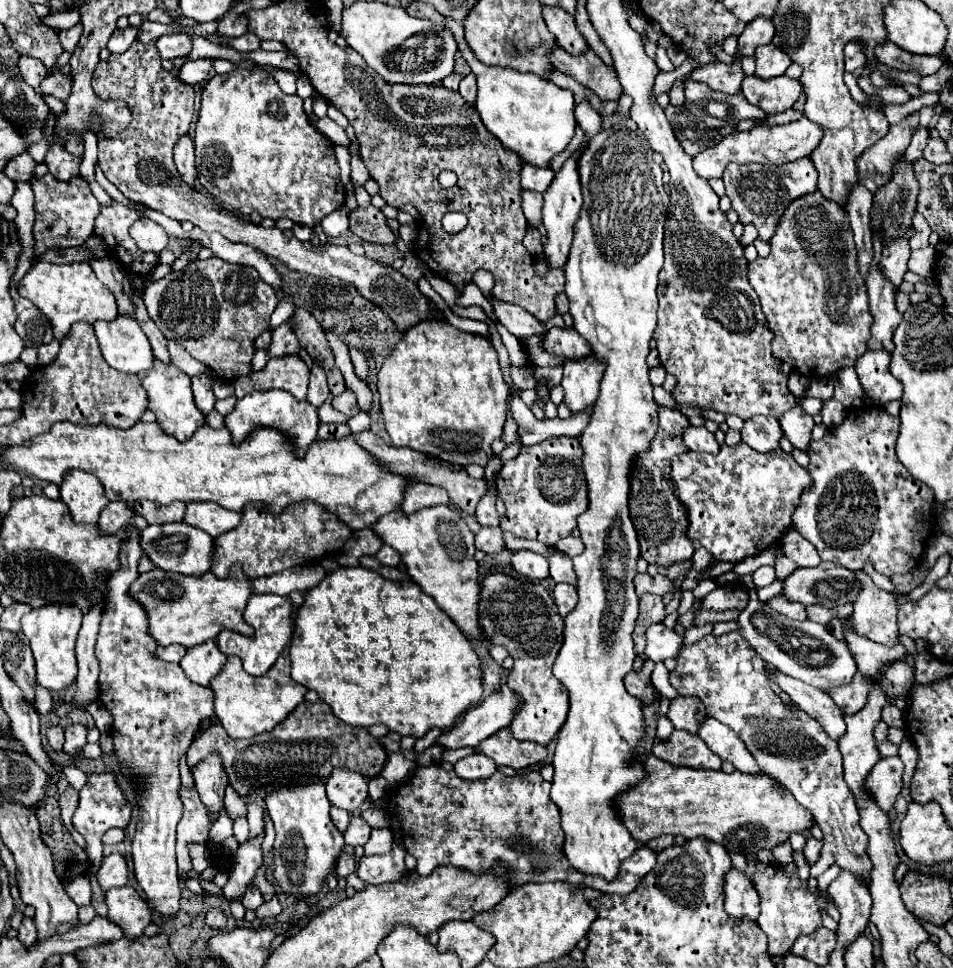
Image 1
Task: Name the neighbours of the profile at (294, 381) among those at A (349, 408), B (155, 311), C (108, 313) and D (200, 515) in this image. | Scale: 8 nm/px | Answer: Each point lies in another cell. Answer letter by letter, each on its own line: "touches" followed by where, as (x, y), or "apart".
A: apart
B: touches (242, 376)
C: apart
D: apart

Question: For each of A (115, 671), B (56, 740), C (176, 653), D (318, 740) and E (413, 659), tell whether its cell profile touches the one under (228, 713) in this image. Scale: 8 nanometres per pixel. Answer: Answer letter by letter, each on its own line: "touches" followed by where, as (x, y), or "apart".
A: touches (214, 699)
B: apart
C: apart
D: touches (256, 734)
E: touches (290, 669)

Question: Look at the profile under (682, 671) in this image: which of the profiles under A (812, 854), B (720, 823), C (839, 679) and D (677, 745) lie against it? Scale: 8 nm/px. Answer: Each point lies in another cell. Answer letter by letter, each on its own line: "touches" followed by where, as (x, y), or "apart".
A: touches (819, 854)
B: touches (799, 803)
C: touches (751, 646)
D: apart

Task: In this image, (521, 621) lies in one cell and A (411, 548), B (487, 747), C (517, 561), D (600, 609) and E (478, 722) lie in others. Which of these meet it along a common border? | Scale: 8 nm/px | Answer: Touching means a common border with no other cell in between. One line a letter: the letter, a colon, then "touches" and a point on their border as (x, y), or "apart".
A: touches (478, 613)
B: touches (525, 740)
C: touches (530, 579)
D: touches (559, 679)
E: touches (522, 701)

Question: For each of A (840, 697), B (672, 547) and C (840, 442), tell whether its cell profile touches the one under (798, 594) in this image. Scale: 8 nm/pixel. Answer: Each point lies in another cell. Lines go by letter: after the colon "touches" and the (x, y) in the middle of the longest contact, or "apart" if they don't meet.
A: apart
B: apart
C: touches (839, 564)

